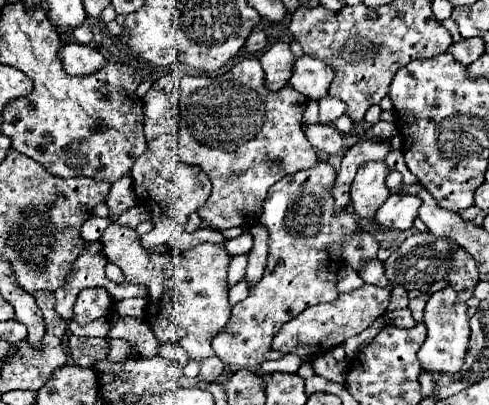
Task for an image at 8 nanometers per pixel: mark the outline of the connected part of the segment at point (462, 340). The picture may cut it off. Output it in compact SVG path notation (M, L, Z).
M446 285L444 289L430 295L426 309L424 309L424 323L428 327L428 335L418 351L418 359L424 369L432 373L460 371L460 367L464 365L464 353L468 349L468 335L470 335L466 311L468 311L468 305L456 295L452 285Z

